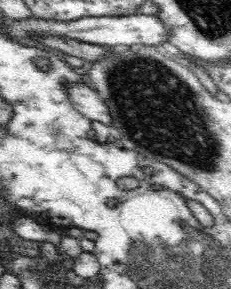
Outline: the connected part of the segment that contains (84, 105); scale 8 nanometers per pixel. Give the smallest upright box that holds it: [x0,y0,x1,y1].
[66,83,111,125]

